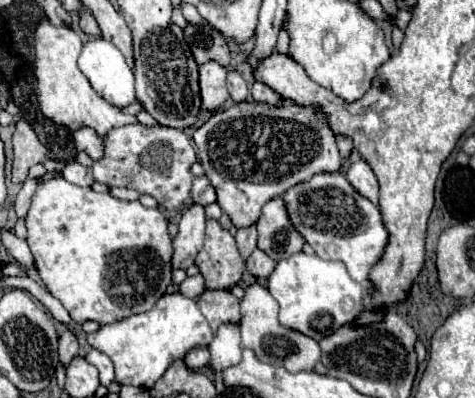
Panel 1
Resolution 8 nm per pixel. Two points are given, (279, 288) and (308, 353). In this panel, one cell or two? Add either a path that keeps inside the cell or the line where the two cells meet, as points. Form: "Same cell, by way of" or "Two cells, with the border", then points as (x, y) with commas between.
Two cells, with the border (268, 288), (269, 293), (280, 307), (278, 320), (281, 322), (281, 325), (319, 342)

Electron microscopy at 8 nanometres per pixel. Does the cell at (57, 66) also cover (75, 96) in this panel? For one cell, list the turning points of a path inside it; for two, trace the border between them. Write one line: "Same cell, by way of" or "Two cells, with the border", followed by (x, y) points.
Same cell, by way of (61, 82)

